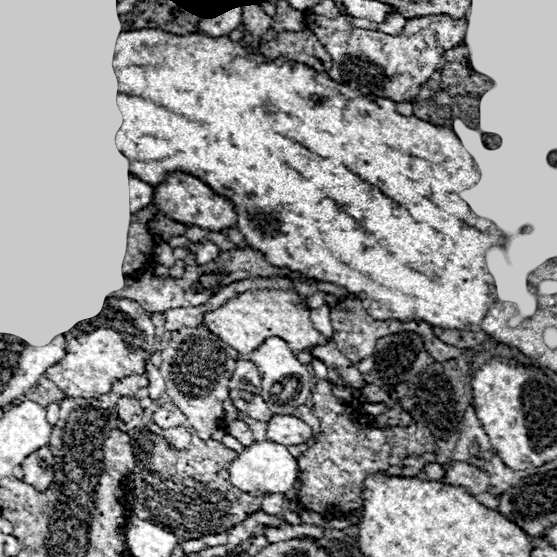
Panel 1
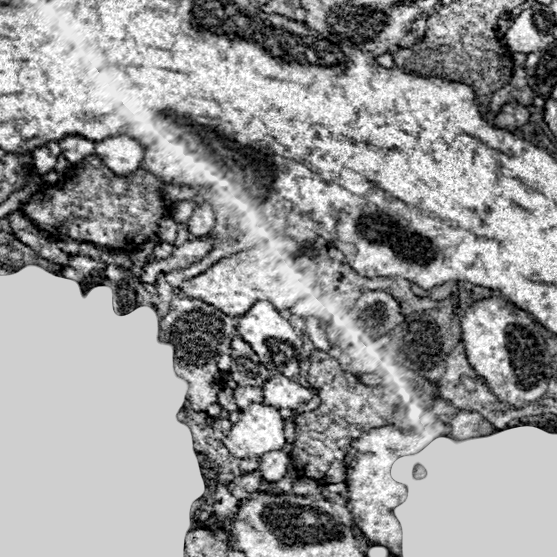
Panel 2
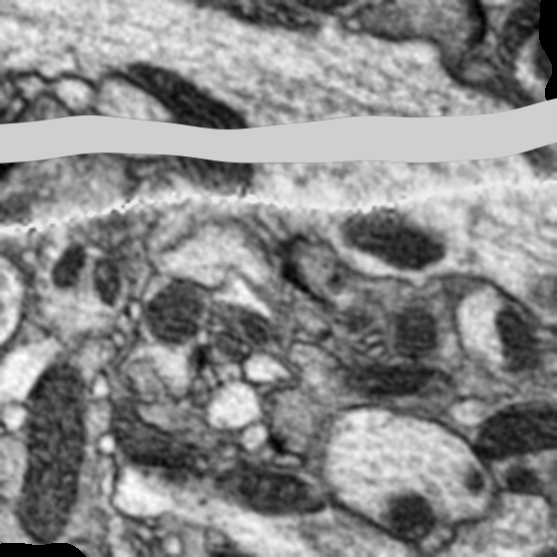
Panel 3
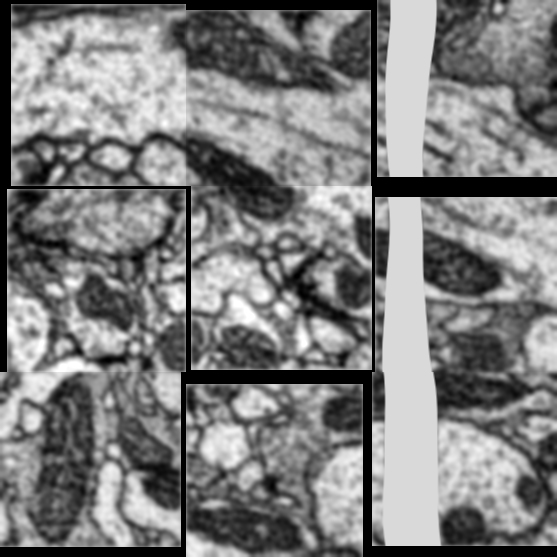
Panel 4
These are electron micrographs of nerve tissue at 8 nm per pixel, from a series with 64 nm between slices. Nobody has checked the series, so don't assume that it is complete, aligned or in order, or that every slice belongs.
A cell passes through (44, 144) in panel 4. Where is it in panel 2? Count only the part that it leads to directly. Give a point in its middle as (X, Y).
(45, 159)

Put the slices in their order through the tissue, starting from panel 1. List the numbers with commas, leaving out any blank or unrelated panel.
1, 2, 3, 4

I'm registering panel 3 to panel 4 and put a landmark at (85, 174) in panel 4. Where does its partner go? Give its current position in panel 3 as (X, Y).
(42, 107)

